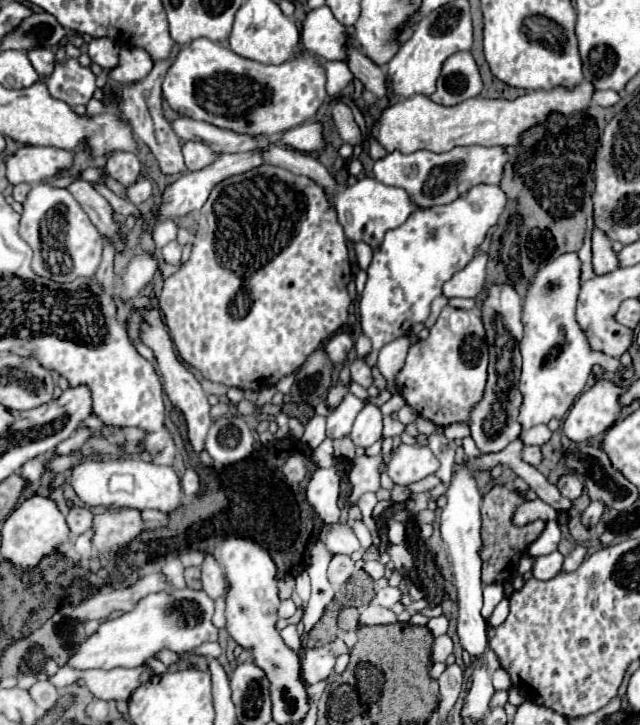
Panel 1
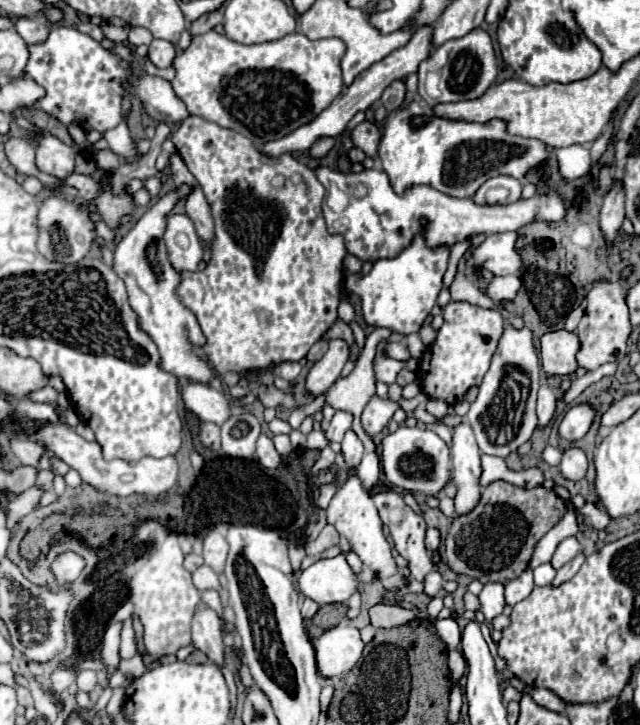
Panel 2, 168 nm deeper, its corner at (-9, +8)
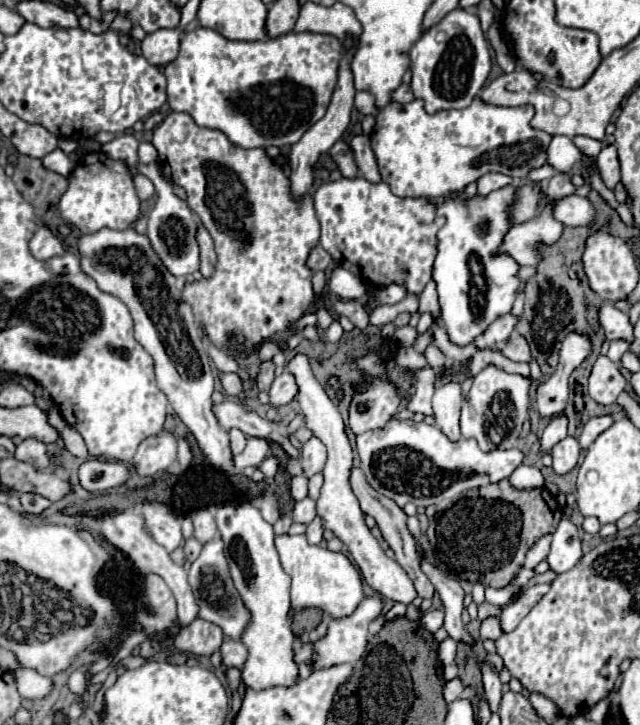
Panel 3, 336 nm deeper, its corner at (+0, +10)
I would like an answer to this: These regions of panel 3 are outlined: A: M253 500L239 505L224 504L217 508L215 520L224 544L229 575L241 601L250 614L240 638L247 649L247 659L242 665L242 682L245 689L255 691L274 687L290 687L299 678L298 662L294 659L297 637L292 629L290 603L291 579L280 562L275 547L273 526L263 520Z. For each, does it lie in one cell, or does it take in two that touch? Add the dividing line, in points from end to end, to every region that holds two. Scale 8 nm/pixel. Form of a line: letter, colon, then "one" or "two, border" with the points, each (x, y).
A: one

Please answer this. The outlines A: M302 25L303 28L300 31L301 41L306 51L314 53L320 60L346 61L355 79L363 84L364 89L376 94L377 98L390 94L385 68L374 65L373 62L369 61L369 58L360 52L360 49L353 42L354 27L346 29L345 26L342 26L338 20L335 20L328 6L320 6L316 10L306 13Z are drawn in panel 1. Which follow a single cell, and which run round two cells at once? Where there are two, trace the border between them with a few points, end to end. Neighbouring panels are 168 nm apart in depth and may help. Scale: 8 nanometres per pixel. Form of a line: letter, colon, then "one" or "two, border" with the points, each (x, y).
A: two, border (346, 29), (345, 36), (348, 41), (343, 46), (346, 60)

